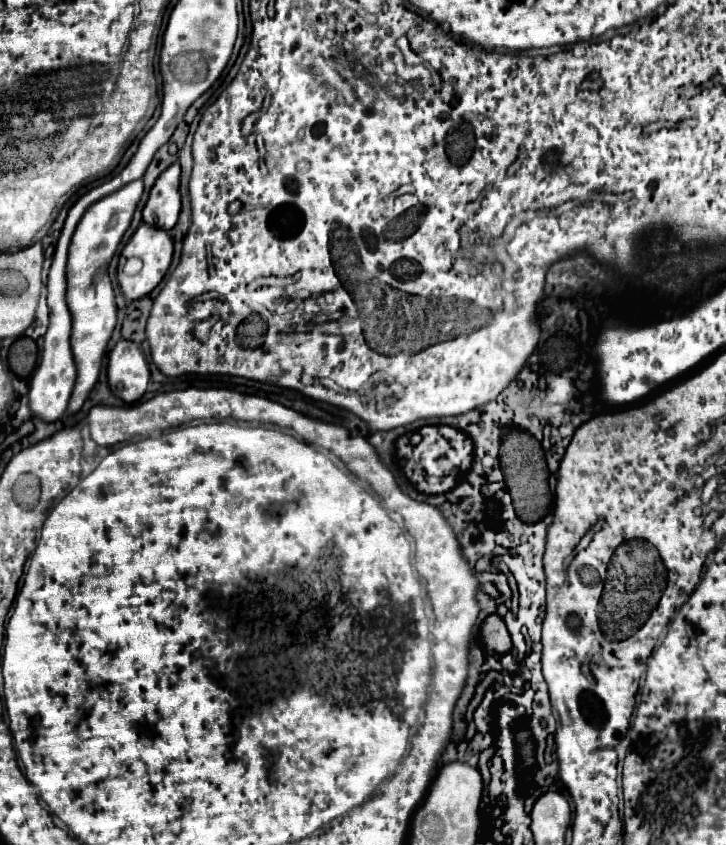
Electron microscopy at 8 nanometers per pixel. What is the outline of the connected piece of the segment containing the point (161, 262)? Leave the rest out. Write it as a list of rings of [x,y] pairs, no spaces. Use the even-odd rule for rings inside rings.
[[[142,224],[134,232],[134,236],[130,238],[130,242],[124,246],[124,250],[122,250],[122,258],[120,260],[124,262],[128,258],[140,258],[142,264],[144,264],[142,270],[136,276],[126,276],[122,272],[124,264],[118,266],[118,284],[120,284],[120,290],[122,290],[124,298],[128,302],[132,302],[132,300],[138,300],[140,296],[144,298],[146,294],[150,294],[160,284],[160,280],[164,278],[164,274],[166,274],[166,270],[168,270],[168,266],[172,262],[172,240],[170,240],[168,232],[160,230],[160,228],[154,228],[154,226],[148,226],[148,224]]]

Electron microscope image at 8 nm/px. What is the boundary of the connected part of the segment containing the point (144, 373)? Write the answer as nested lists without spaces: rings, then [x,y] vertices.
[[[120,340],[108,356],[110,390],[124,402],[138,402],[150,382],[150,370],[144,354],[134,342]]]

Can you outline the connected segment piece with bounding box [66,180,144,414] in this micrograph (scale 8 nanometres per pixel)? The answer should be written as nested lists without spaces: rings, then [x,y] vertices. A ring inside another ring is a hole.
[[[136,180],[104,196],[102,200],[98,200],[84,212],[82,220],[78,222],[72,234],[72,242],[68,248],[68,264],[66,264],[66,304],[72,314],[72,340],[70,342],[72,342],[72,354],[74,354],[78,378],[76,378],[72,398],[70,398],[68,414],[76,414],[82,408],[84,400],[88,398],[90,390],[94,388],[98,374],[100,374],[100,366],[102,366],[108,340],[116,326],[116,302],[114,302],[112,282],[108,278],[108,264],[124,232],[128,230],[132,222],[132,214],[136,210],[136,204],[140,202],[142,190],[144,190],[142,180]]]

